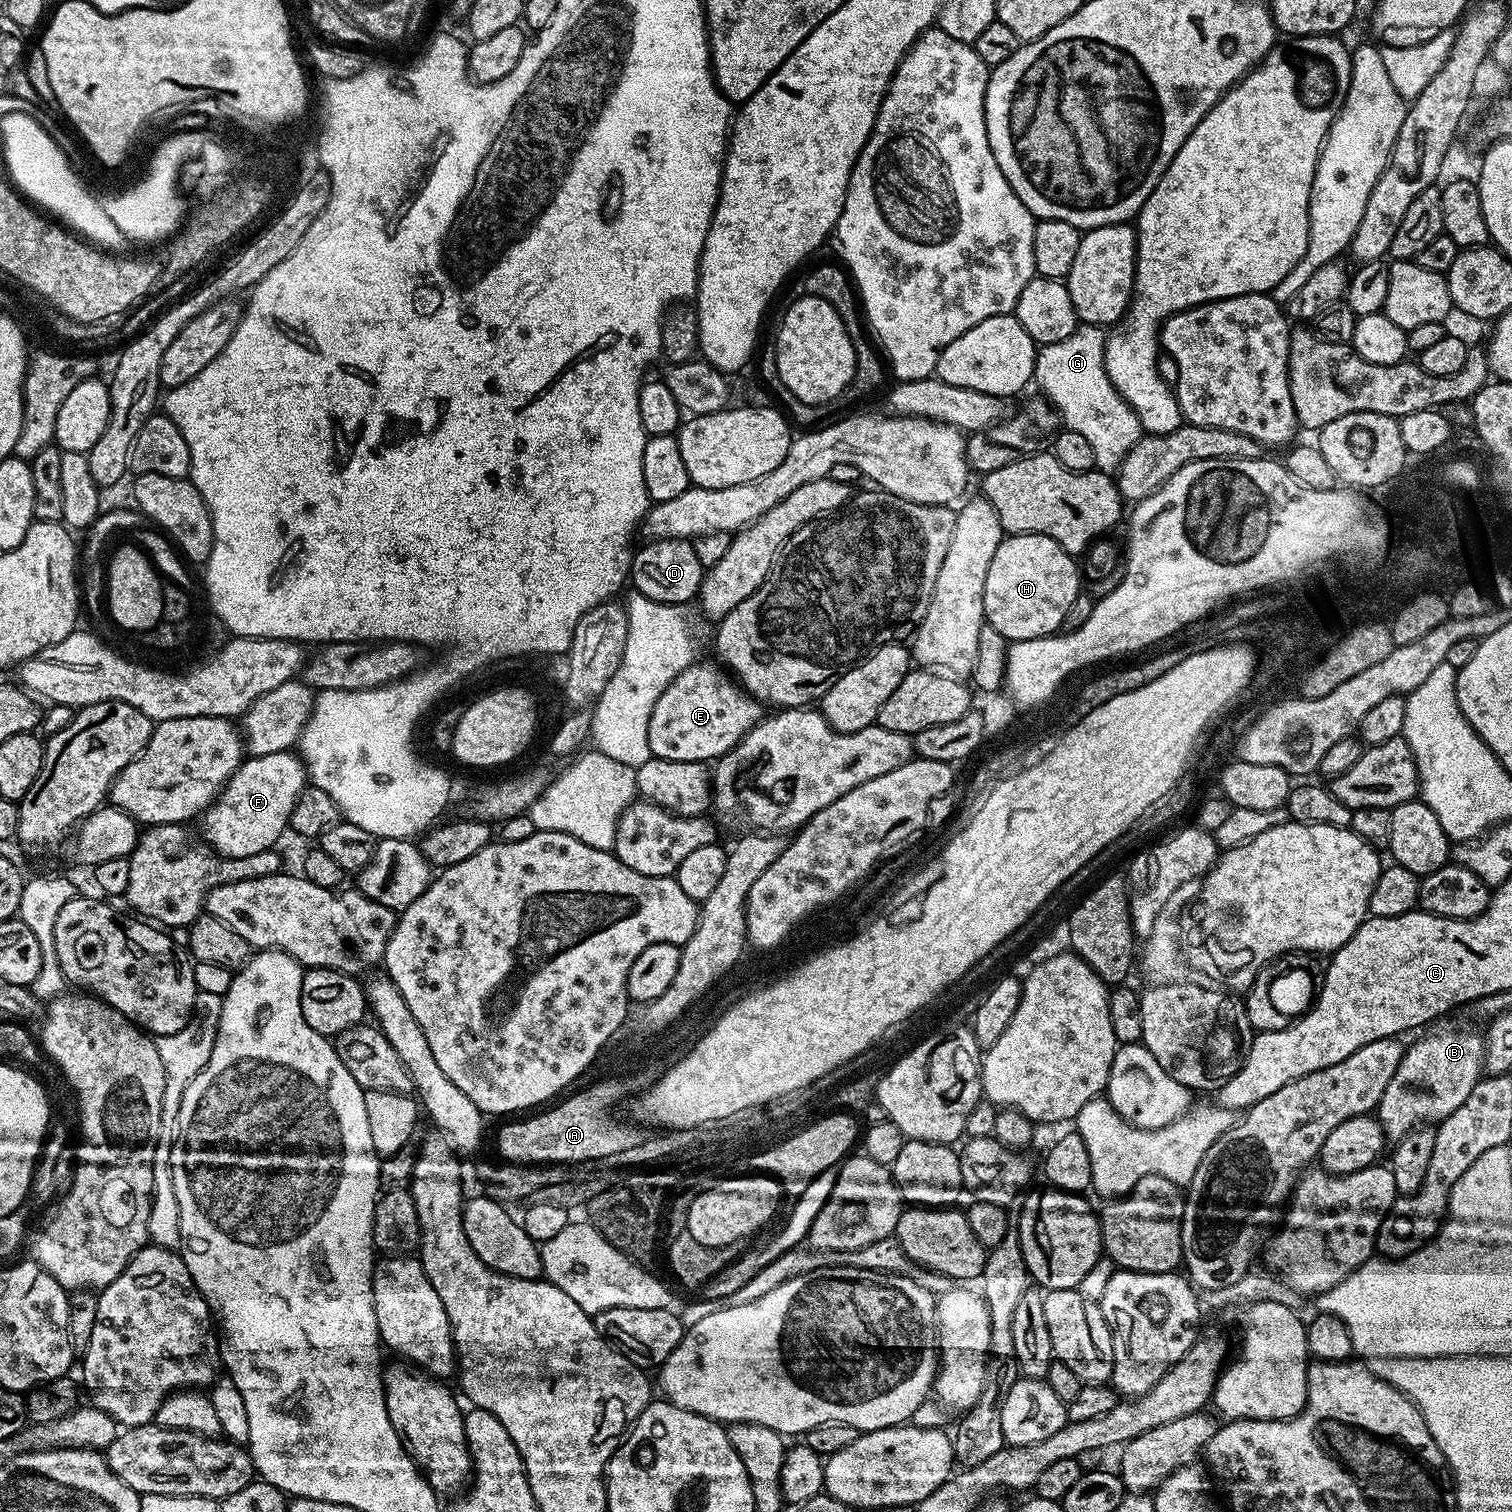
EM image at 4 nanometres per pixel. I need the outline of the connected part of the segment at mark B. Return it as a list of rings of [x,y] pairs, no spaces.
[[[1453,1018],[1433,1023],[1411,1045],[1405,1047],[1404,1057],[1394,1070],[1394,1078],[1386,1086],[1374,1115],[1384,1128],[1389,1141],[1401,1140],[1408,1132],[1421,1126],[1432,1126],[1445,1120],[1466,1098],[1470,1090],[1482,1079],[1484,1067],[1484,1036],[1468,1024],[1459,1024]]]

